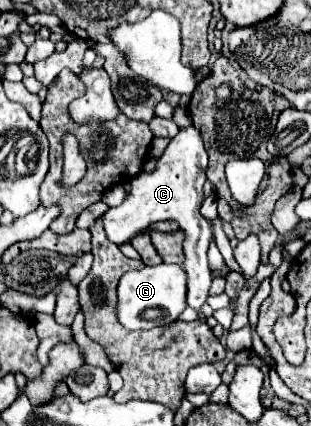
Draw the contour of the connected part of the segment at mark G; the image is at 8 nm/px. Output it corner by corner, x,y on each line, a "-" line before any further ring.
158,264
158,266
144,266
142,270
126,272
118,284
118,320
124,324
126,330
148,330
154,326
166,326
178,320
178,316
186,308
186,272
178,264

